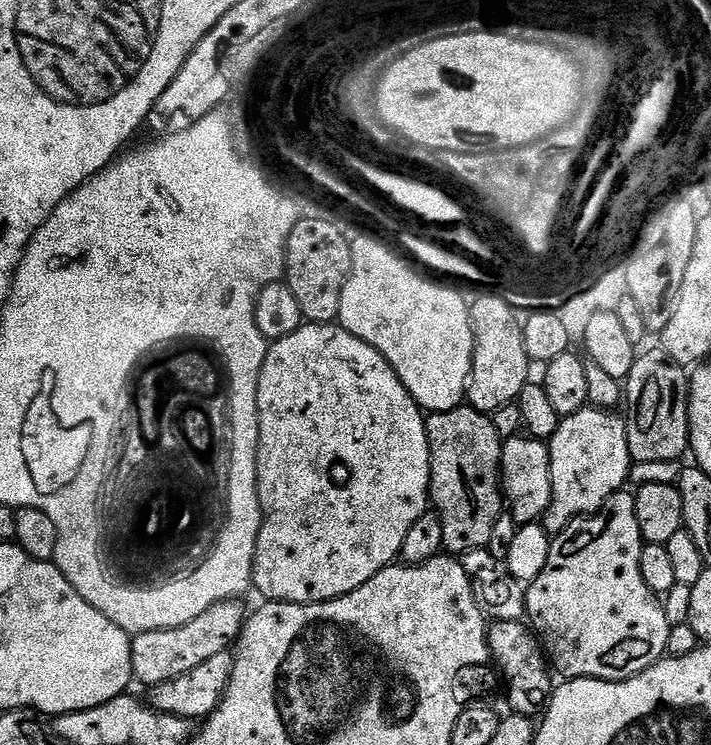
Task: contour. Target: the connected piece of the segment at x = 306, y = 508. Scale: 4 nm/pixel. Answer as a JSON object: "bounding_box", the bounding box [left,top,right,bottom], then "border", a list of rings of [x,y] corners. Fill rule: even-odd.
{"bounding_box":[252,322,432,604],"border":[[[304,322],[301,323],[298,330],[294,330],[294,332],[286,338],[275,341],[275,343],[269,347],[266,358],[262,362],[262,370],[258,378],[258,414],[260,415],[258,498],[262,502],[264,521],[260,526],[260,533],[258,534],[258,540],[256,542],[256,557],[254,558],[254,566],[252,567],[252,582],[255,591],[260,591],[261,594],[264,595],[263,599],[268,602],[279,602],[281,604],[321,604],[327,600],[337,600],[340,596],[345,596],[354,590],[358,590],[358,586],[370,582],[370,578],[374,578],[374,574],[378,574],[384,568],[389,567],[389,565],[399,557],[402,538],[406,538],[410,526],[414,526],[414,522],[418,522],[418,518],[422,518],[422,514],[429,511],[432,471],[430,470],[430,446],[428,445],[428,435],[426,434],[426,426],[424,425],[426,419],[425,413],[422,411],[420,405],[417,404],[416,399],[408,393],[406,386],[398,378],[398,374],[395,370],[390,366],[390,362],[386,362],[386,358],[383,354],[378,350],[374,350],[374,346],[362,342],[362,338],[350,334],[345,328],[341,328],[339,323],[313,324],[311,322]]]}

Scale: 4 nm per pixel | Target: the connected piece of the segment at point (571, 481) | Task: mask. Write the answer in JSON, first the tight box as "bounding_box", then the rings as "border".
{"bounding_box":[542,407,633,534],"border":[[[587,407],[574,414],[563,417],[558,430],[547,441],[550,472],[553,478],[553,492],[549,506],[542,517],[542,527],[545,532],[555,534],[560,532],[571,520],[591,516],[598,511],[613,494],[621,491],[628,484],[628,472],[633,466],[630,446],[628,445],[628,425],[623,415],[603,408]]]}

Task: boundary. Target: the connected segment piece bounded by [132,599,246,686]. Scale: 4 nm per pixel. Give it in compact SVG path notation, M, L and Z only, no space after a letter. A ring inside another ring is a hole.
M239 599L223 600L184 626L135 633L132 636L132 675L135 683L151 686L170 682L170 678L178 678L194 670L194 666L202 666L206 658L229 651L244 628L246 611L240 604L243 603Z

